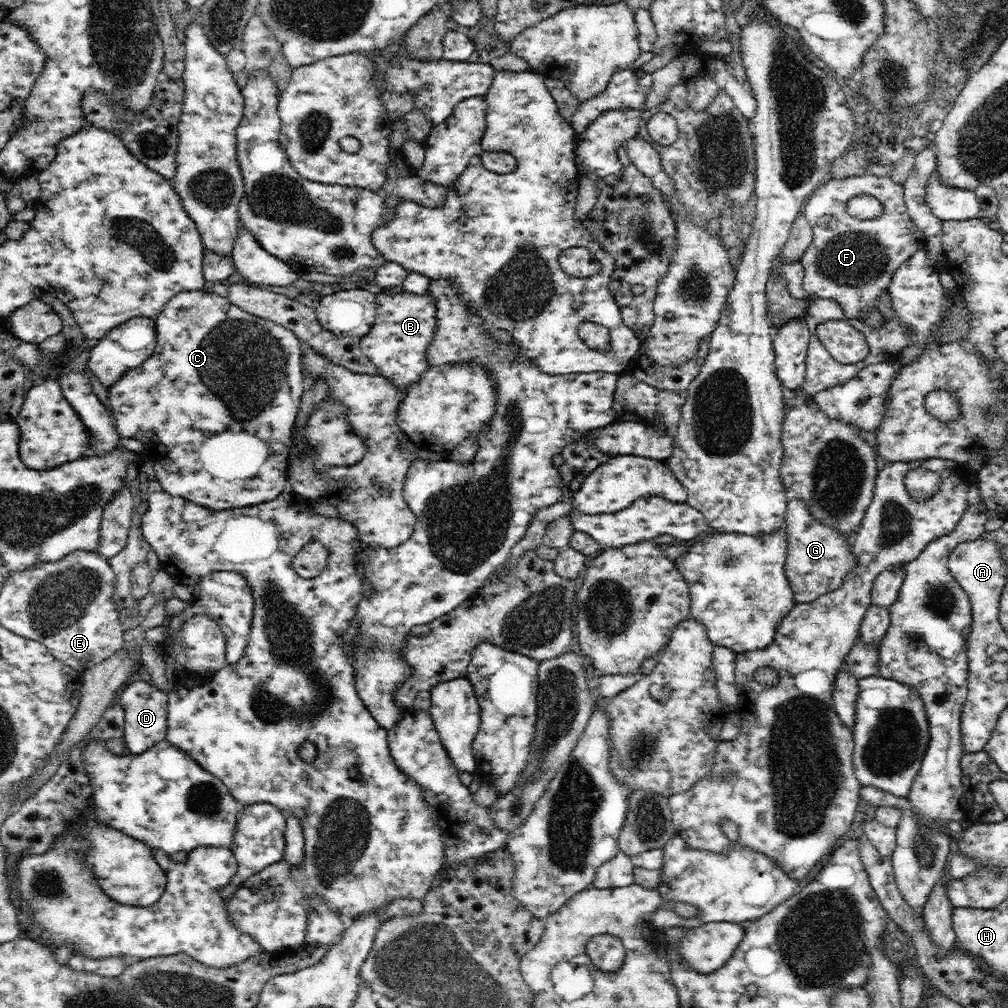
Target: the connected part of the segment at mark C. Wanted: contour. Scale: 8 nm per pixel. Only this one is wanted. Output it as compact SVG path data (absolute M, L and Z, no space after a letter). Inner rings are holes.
M182 291L172 297L163 306L154 318L156 323L157 343L152 356L149 356L142 364L124 373L108 390L109 402L114 418L116 418L117 431L120 436L136 438L144 446L144 453L153 456L156 465L156 477L166 492L172 496L188 499L198 505L204 505L210 509L230 510L252 506L260 502L274 500L284 488L288 480L289 454L293 446L296 415L300 406L300 398L307 388L306 380L302 374L301 341L292 330L272 322L244 312L244 309L232 304L228 297L222 297L208 291Z

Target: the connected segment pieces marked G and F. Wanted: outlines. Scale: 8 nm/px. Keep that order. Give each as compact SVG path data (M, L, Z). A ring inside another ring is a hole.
M789 499L784 525L788 541L784 573L797 603L816 602L819 596L836 590L845 576L856 568L853 547L847 536L812 516L803 500Z
M864 173L843 179L828 178L814 190L811 198L805 202L803 214L808 225L813 229L813 242L801 259L805 271L803 287L808 296L806 299L810 302L812 299L832 298L841 306L844 318L863 320L866 312L876 308L878 296L887 290L896 270L906 260L909 260L918 248L928 251L926 236L908 215L903 185L894 183L892 178L888 176L878 177ZM854 196L874 196L884 206L884 213L880 217L867 220L852 217L848 214L846 204Z

